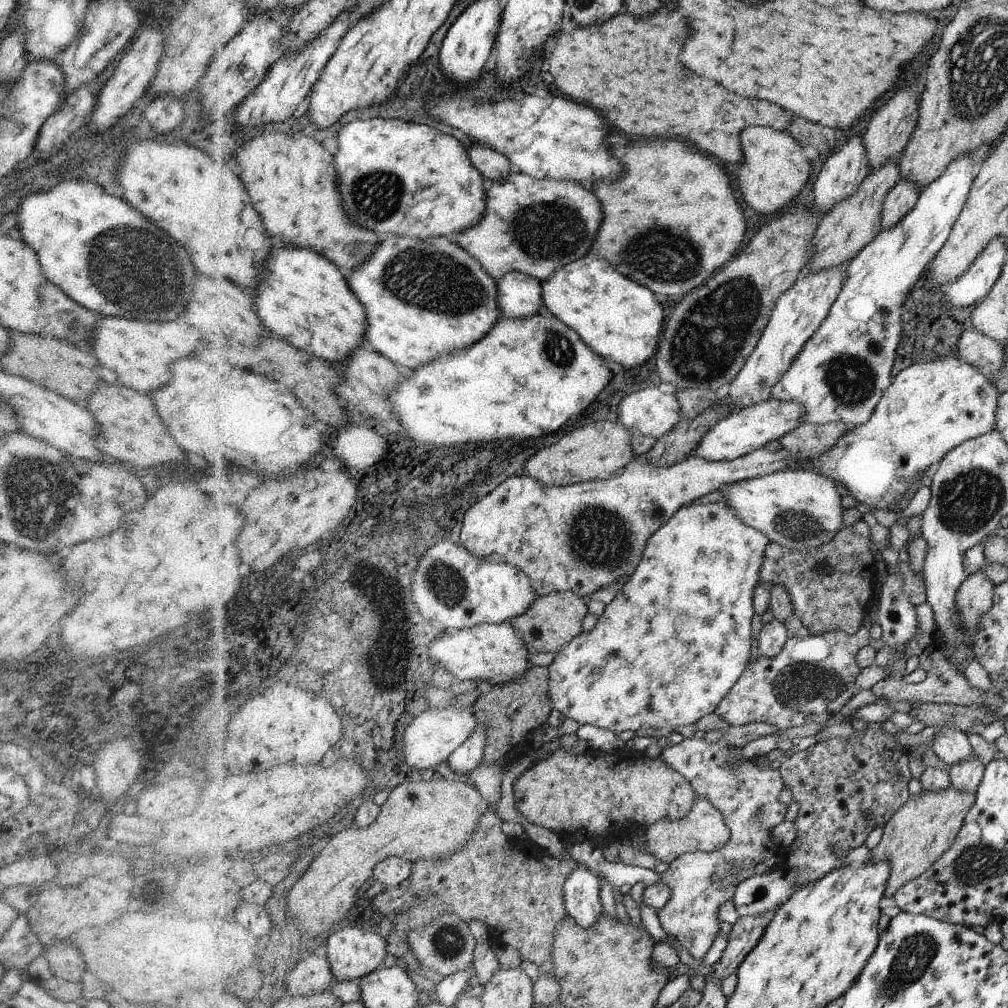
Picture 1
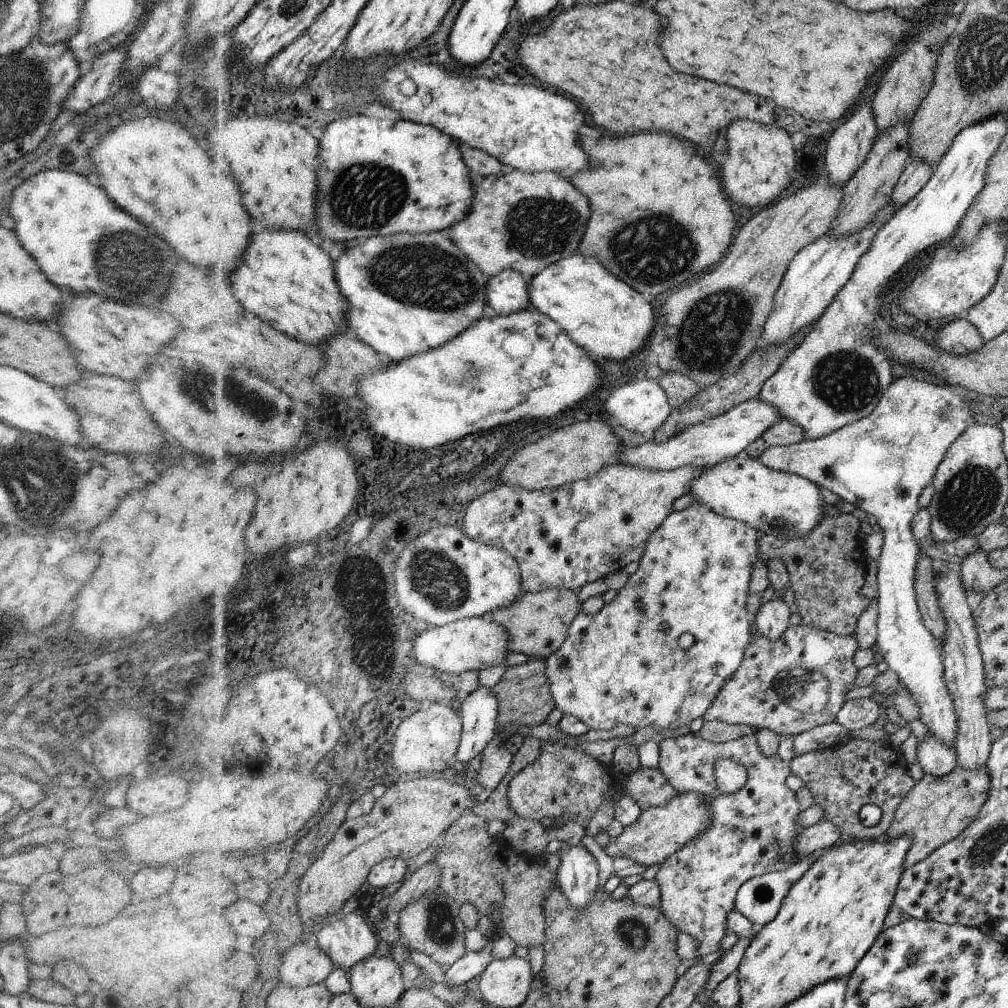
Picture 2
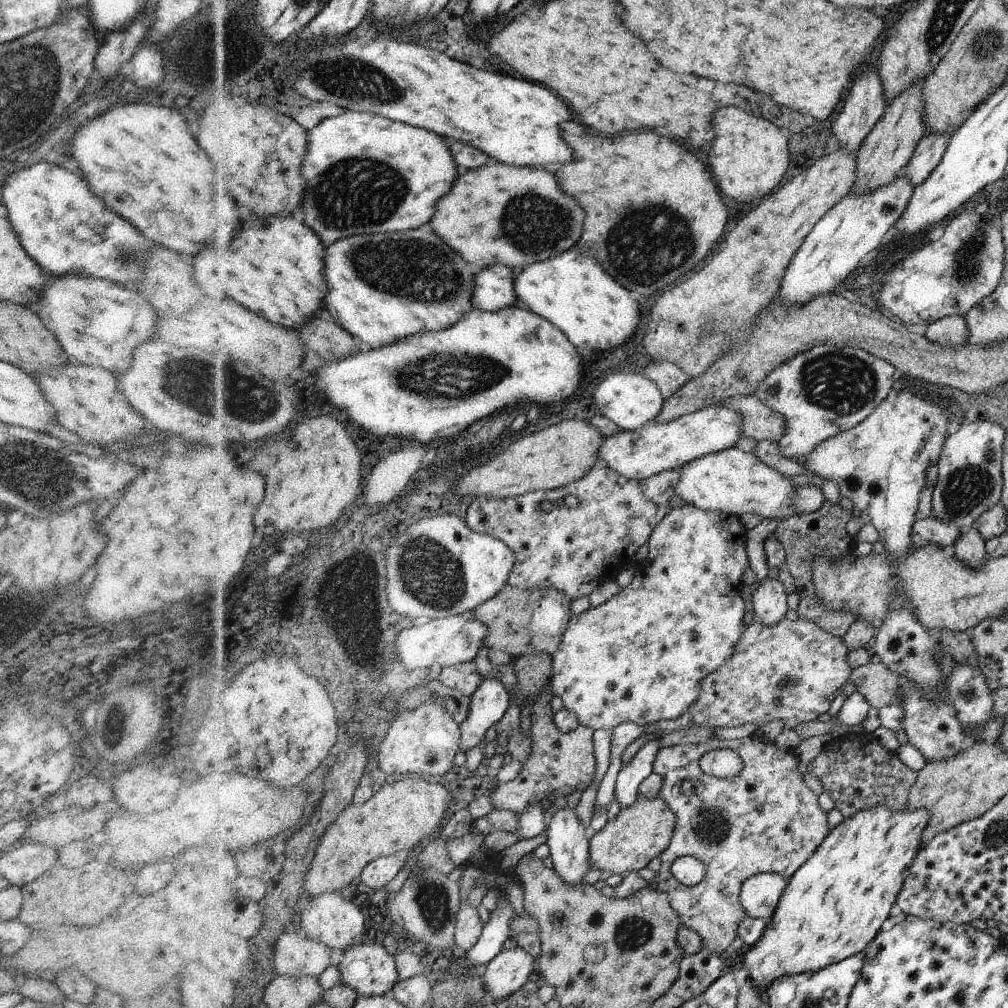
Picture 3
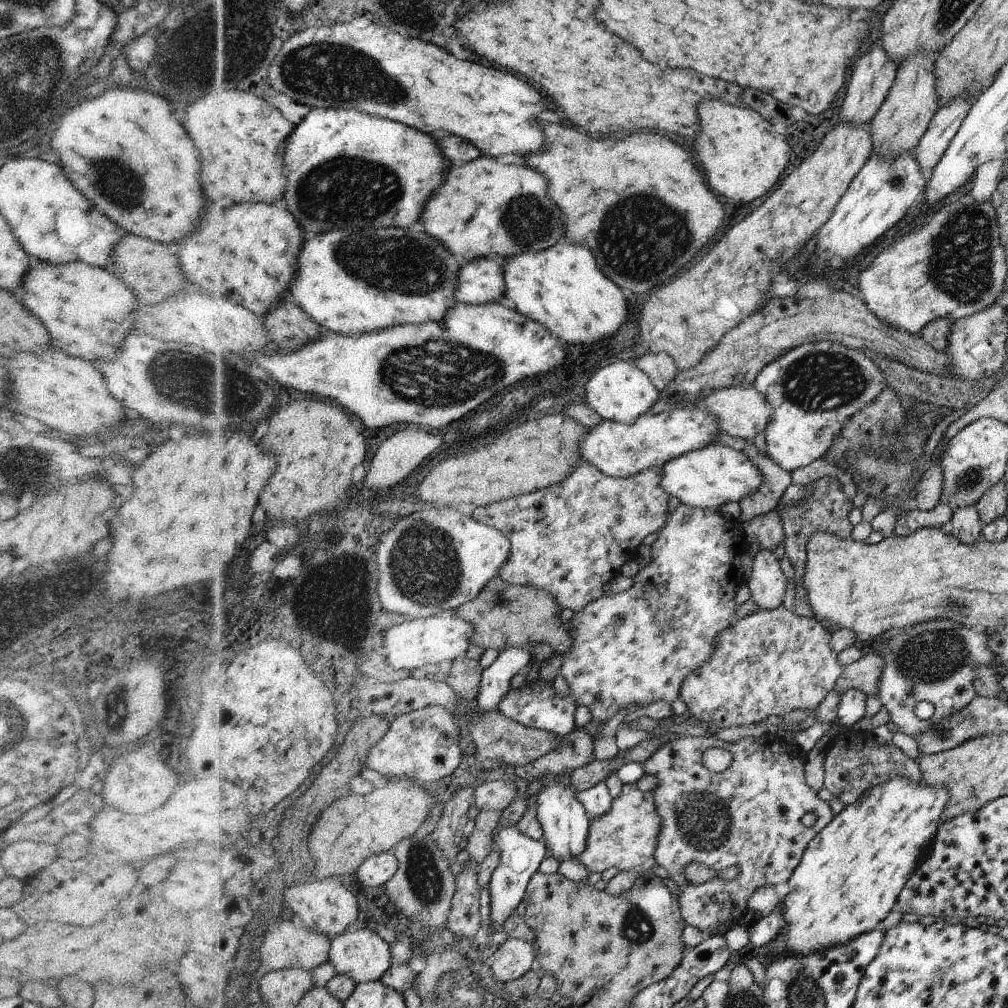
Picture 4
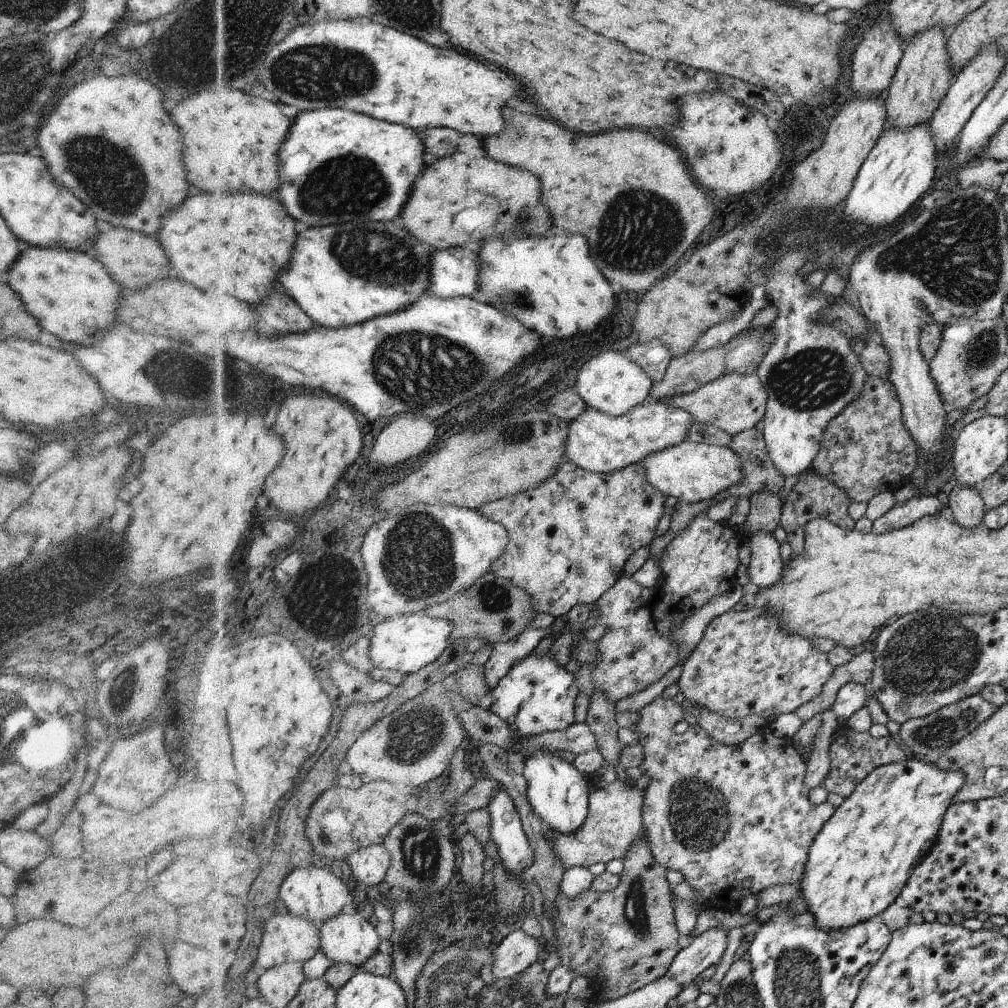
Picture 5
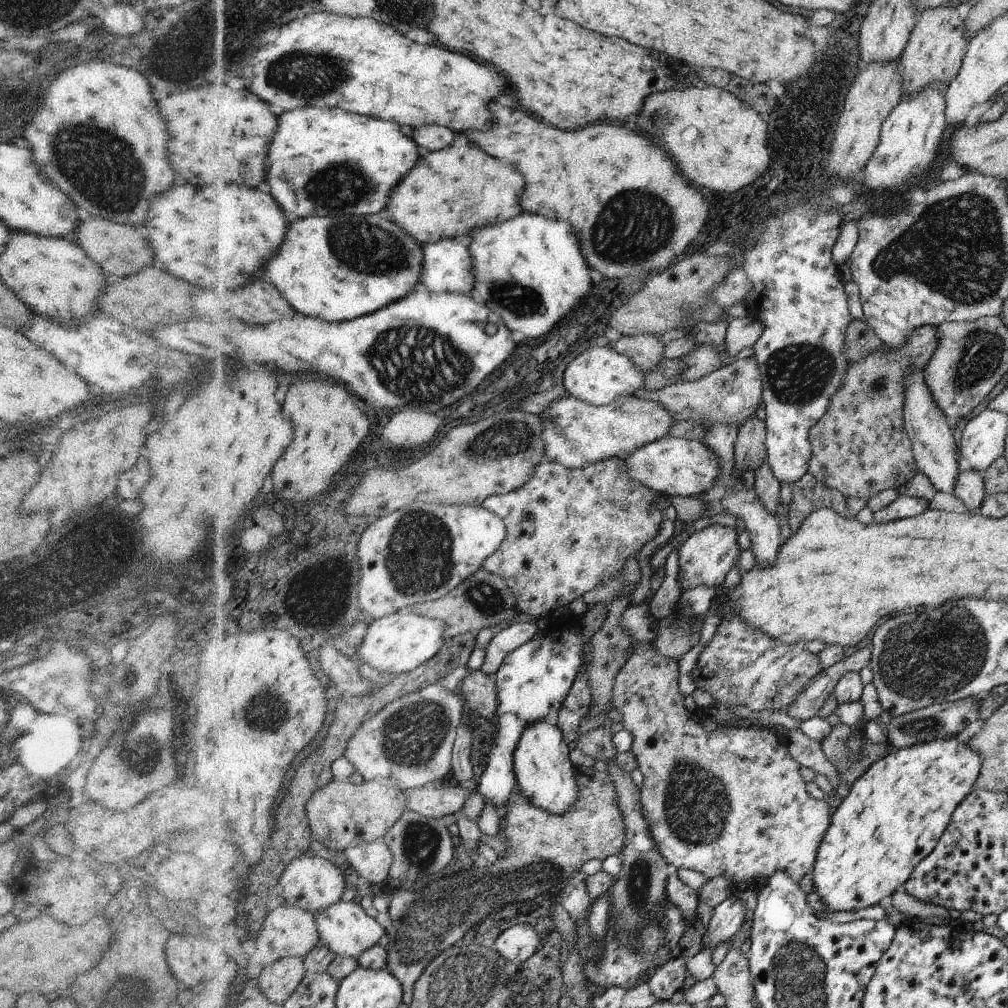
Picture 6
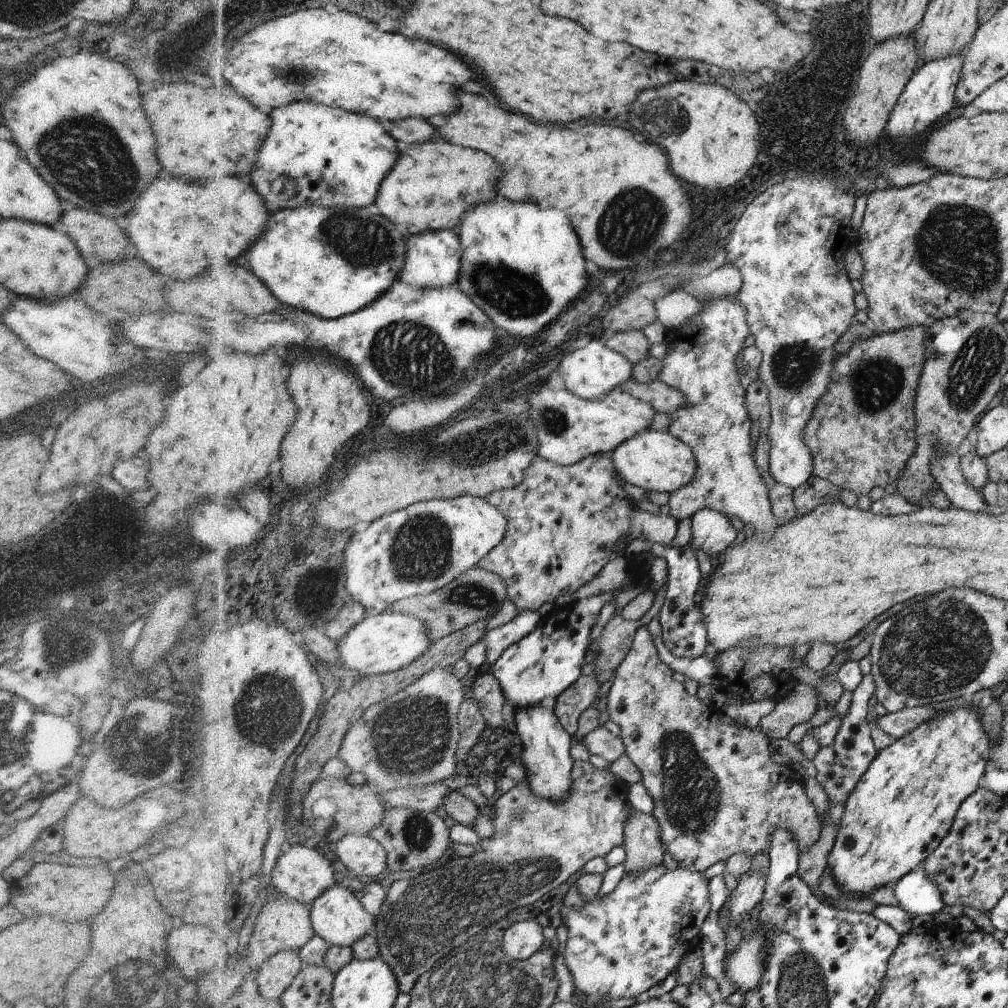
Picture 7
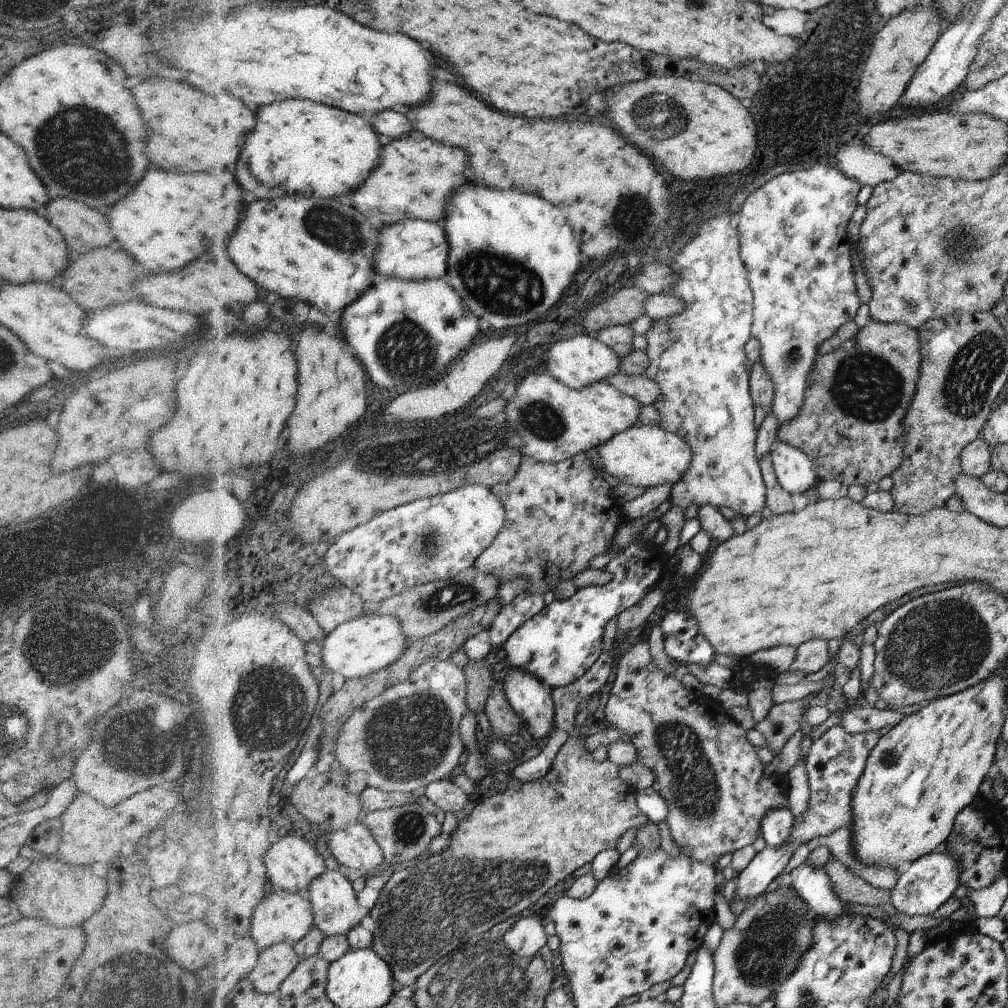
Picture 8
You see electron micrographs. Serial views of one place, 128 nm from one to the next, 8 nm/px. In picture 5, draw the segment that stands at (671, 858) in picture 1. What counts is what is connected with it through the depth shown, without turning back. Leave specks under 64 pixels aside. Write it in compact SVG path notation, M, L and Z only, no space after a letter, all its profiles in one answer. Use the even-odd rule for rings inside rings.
M620 778L612 783L606 783L604 779L591 781L590 785L590 812L585 824L576 834L552 833L552 846L556 850L560 862L566 868L586 867L602 862L606 864L610 860L624 859L624 854L638 841L647 840L644 810L645 792L638 787L624 782Z

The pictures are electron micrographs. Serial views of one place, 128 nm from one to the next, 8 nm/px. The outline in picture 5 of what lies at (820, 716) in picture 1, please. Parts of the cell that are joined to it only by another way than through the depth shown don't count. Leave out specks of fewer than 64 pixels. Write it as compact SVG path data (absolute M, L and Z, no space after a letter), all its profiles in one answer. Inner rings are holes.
M754 607L741 612L731 609L714 618L706 626L698 646L686 660L678 680L679 692L682 692L685 699L710 712L722 714L724 718L756 715L769 722L781 714L795 712L799 706L816 698L834 672L828 654L819 649L814 638L806 638L797 631L790 631L780 615L765 607Z

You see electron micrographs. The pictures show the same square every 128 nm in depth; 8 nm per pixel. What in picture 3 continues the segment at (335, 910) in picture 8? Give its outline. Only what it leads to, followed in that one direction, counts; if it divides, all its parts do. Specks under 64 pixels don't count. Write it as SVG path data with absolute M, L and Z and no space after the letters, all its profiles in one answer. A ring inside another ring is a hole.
M372 936L371 942L358 942L353 948L346 949L340 968L345 982L352 986L362 997L386 995L401 980L397 959L383 946L379 937Z

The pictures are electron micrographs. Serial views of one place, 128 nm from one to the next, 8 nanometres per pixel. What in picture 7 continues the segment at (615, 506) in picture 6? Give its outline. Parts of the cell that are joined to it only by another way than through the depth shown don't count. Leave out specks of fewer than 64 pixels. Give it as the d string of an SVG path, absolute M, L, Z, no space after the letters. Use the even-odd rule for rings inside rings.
M609 455L586 457L577 465L559 465L536 456L520 485L489 494L487 499L508 517L508 530L501 544L478 566L501 575L508 584L508 598L519 611L539 611L544 604L555 604L559 596L573 596L580 586L590 582L616 556L614 544L620 538L626 542L625 546L641 538L656 550L672 544L678 532L679 520L660 512L650 513L640 508L632 508L628 494L616 478L616 471L617 468Z

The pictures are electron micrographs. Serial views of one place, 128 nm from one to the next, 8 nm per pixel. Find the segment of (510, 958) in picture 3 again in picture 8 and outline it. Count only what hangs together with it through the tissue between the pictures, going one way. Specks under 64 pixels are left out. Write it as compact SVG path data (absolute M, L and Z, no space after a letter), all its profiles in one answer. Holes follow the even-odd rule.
M520 917L504 934L504 942L514 954L532 958L546 946L544 925L536 917Z

